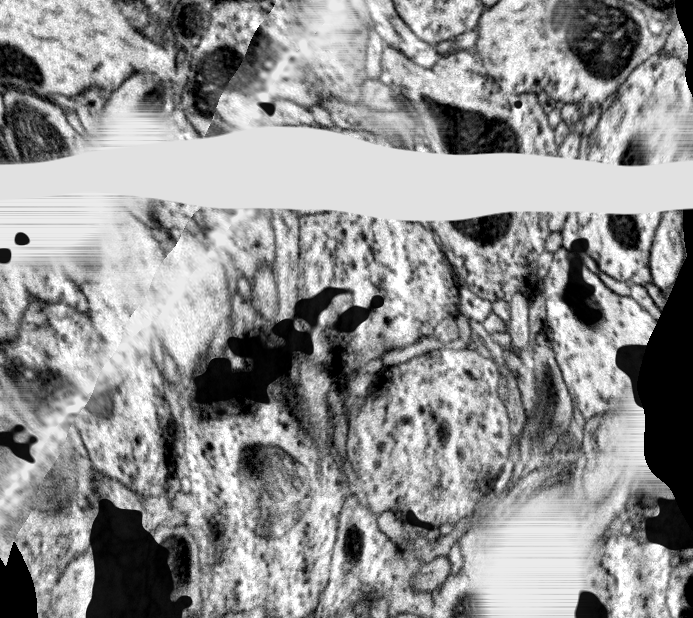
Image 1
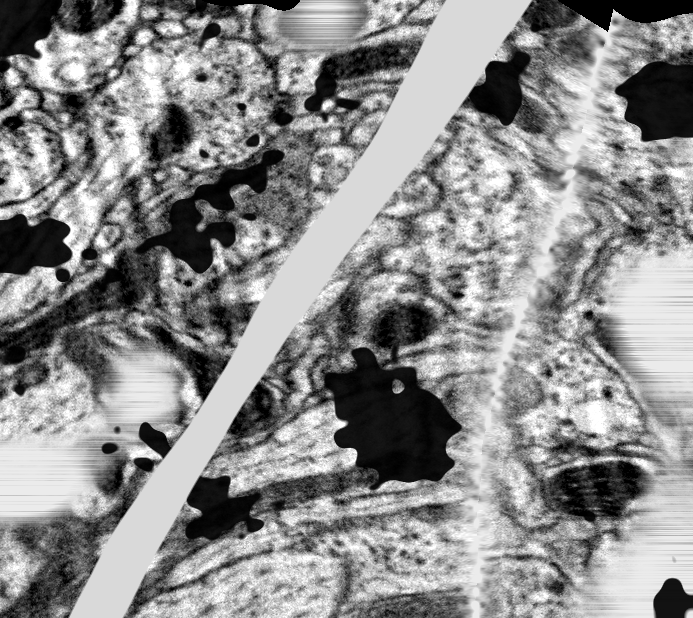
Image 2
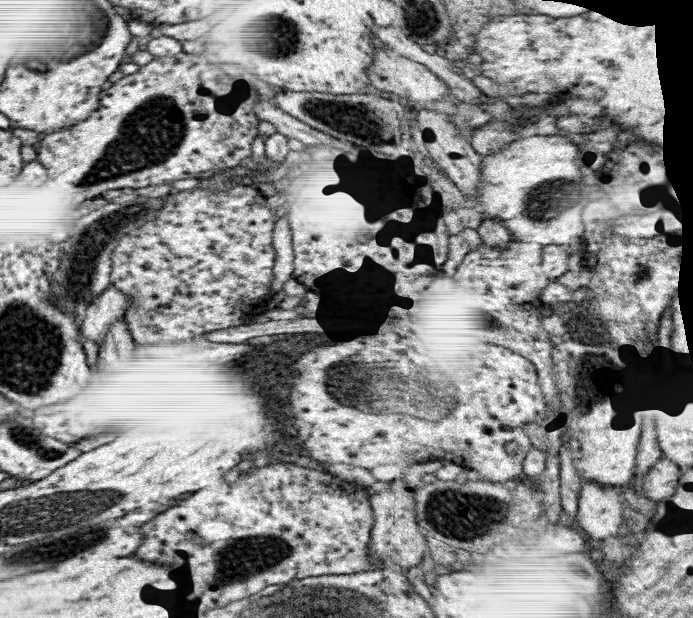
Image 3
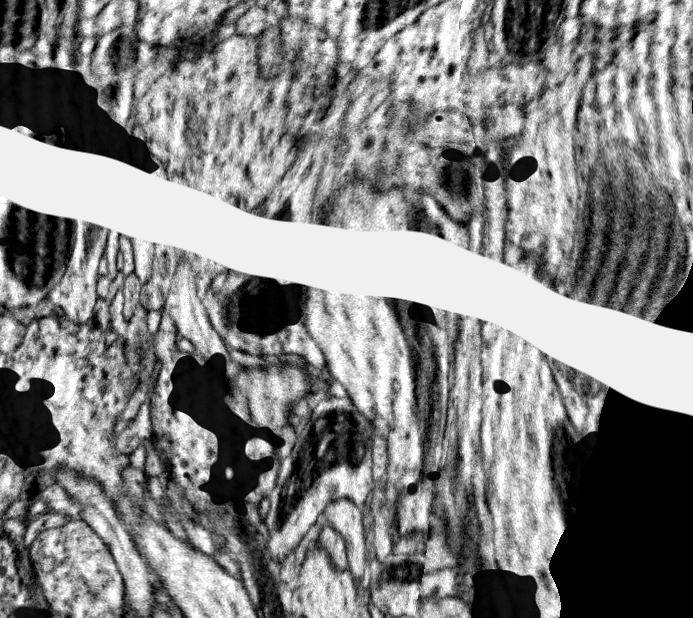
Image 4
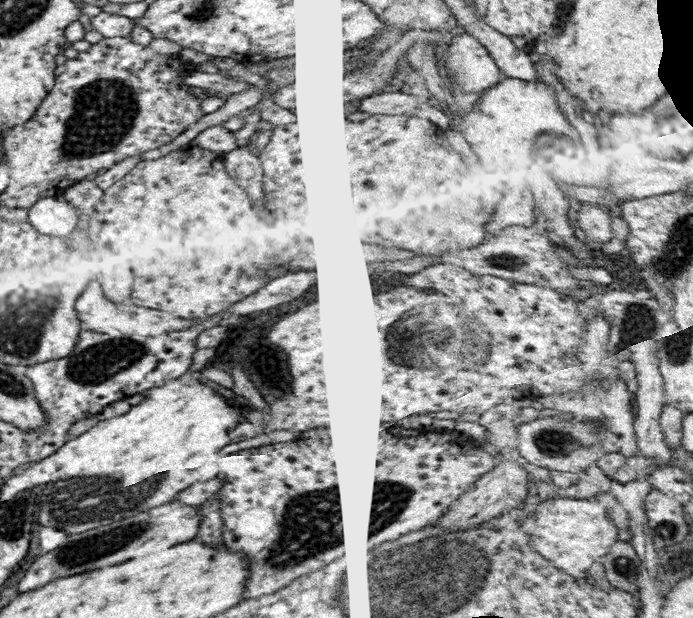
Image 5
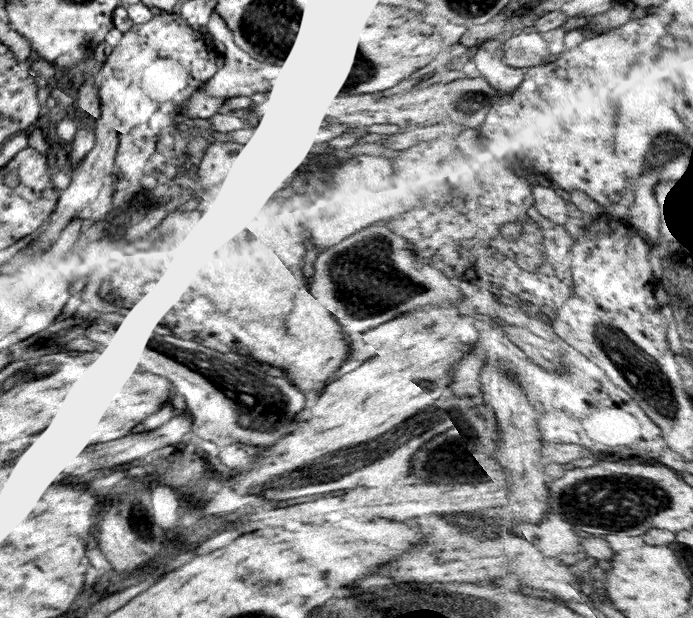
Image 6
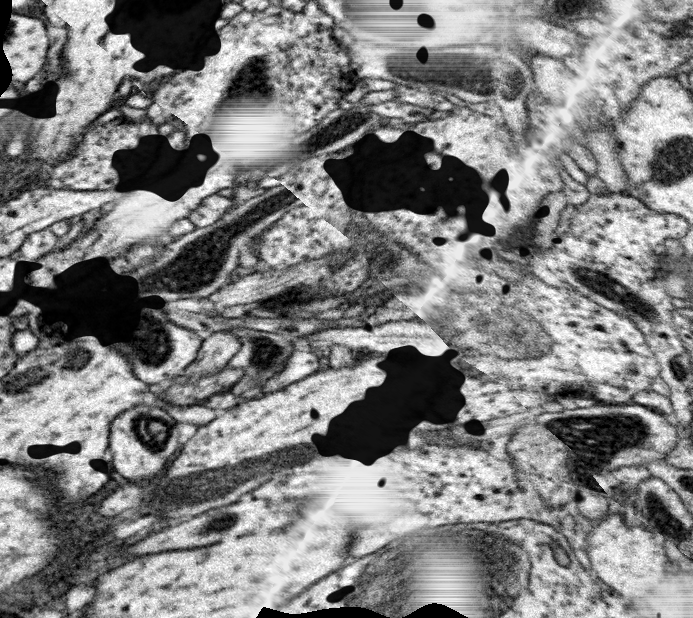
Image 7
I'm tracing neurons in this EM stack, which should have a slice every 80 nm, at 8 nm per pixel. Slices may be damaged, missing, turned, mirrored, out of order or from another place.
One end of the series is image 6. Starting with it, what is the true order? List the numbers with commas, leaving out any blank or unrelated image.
6, 4, 2, 7, 3, 1, 5

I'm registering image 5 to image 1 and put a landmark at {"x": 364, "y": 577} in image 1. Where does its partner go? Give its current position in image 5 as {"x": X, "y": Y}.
{"x": 551, "y": 255}

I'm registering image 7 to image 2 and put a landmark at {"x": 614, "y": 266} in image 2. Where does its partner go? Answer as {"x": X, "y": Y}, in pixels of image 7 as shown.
{"x": 586, "y": 231}

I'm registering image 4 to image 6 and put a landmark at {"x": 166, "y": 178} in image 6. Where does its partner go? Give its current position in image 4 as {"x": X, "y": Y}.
{"x": 113, "y": 419}

